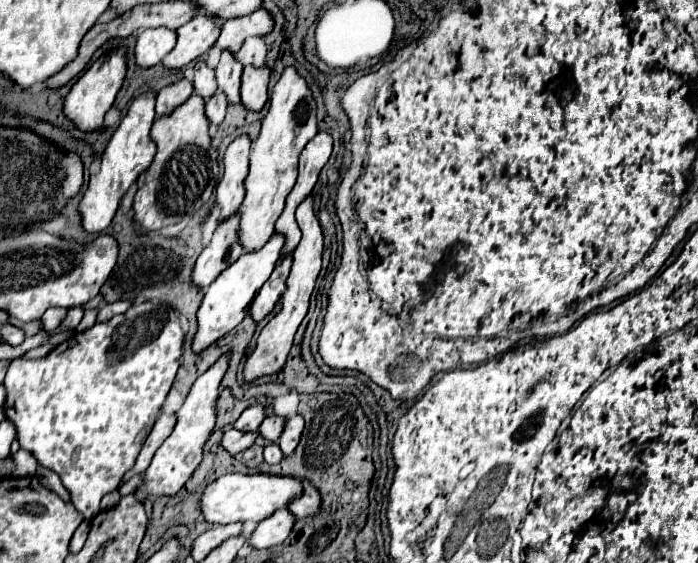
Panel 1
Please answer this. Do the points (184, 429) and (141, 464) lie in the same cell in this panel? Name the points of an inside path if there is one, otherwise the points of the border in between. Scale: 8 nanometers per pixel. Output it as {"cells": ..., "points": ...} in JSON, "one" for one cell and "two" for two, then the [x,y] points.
{"cells":"two","points":[[142,475],[151,464],[157,449],[171,435],[171,431],[176,423],[176,414]]}

